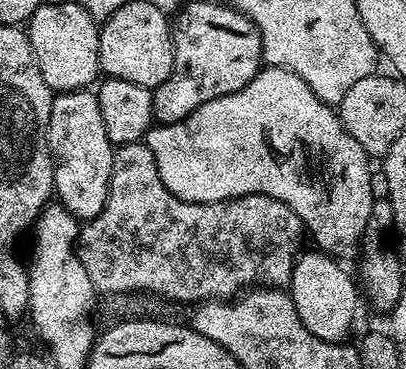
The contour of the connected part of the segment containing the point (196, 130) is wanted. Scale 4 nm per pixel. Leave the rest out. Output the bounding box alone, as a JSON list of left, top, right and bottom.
[146,67,373,258]

